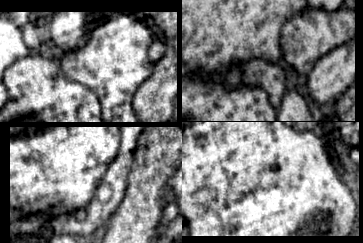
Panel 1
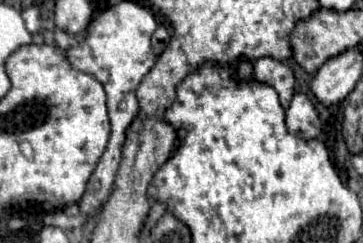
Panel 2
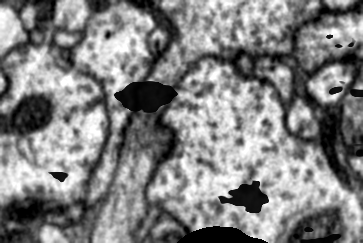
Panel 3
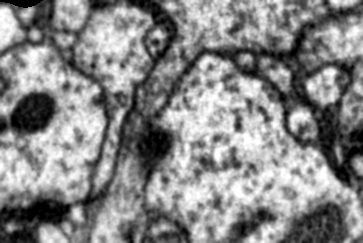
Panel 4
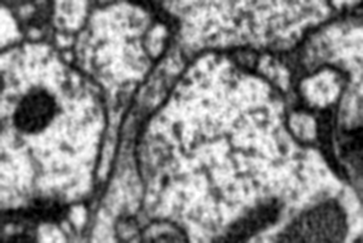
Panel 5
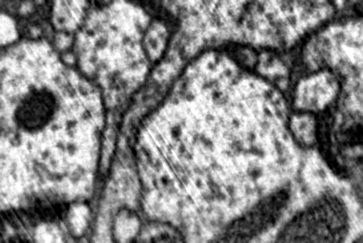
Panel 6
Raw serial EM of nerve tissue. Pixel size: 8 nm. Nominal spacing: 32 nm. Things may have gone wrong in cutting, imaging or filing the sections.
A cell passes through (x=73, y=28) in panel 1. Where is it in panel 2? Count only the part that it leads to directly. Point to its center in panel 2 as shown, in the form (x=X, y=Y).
(x=73, y=12)

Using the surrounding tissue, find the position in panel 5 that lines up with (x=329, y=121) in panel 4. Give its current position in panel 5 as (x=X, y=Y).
(x=329, y=121)

